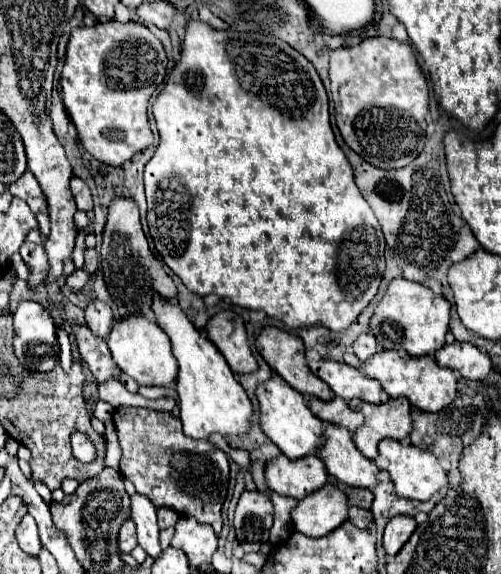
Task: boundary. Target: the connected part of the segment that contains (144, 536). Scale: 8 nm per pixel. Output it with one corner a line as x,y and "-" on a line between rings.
134,494
130,518
134,520
136,530
138,530
138,544
146,550
148,556
158,558
162,554
162,548
158,542
160,528
156,522
156,508
152,506
152,502
142,494

